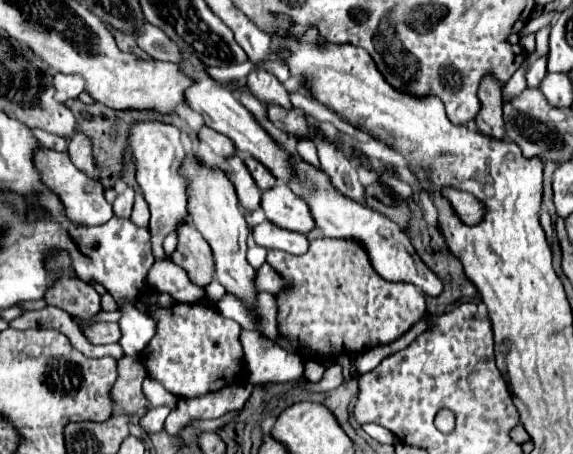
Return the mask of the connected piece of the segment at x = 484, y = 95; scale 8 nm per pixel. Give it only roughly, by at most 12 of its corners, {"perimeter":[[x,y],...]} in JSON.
{"perimeter":[[494,74],[480,80],[478,130],[504,138],[502,84]]}

